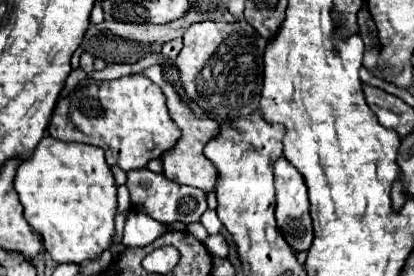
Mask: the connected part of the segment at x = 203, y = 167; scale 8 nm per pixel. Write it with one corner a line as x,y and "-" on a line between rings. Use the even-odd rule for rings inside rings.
168,83
162,85
162,91
164,91
166,99
168,99
168,111
170,111
172,121
182,129
182,137
176,143
176,147
162,157
164,175
168,179
176,181
176,183
192,185
192,187
202,189
204,193
210,193
216,187
216,167
212,167
212,163
204,157
204,145
208,143
208,139
216,139
216,127
218,127
218,123
212,121
212,119
196,119
196,117
192,117
190,109
184,103
180,103
176,91

